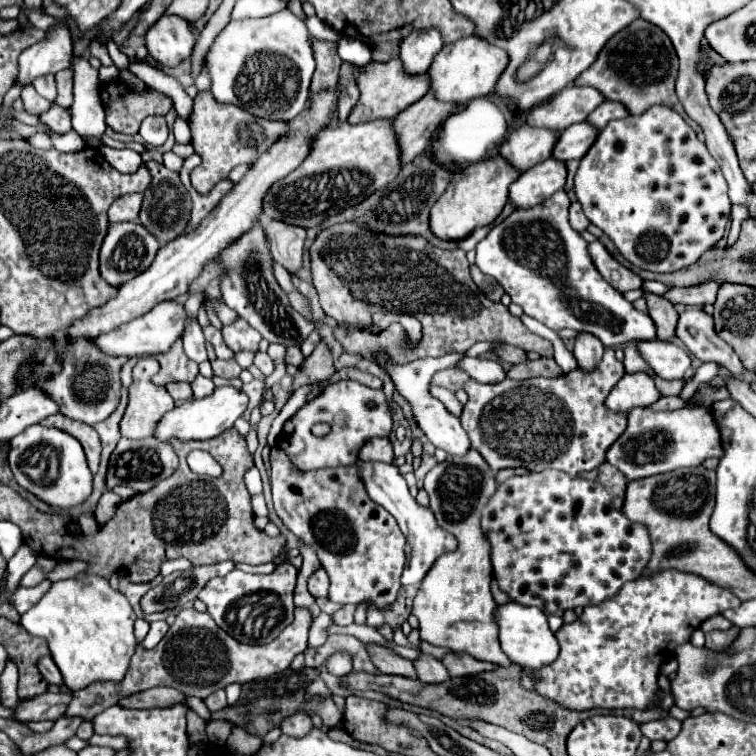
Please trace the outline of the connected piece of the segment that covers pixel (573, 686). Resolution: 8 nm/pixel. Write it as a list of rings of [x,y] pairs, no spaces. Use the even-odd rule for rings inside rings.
[[[660,571],[658,575],[630,581],[622,587],[622,591],[618,591],[618,595],[606,599],[606,603],[584,607],[584,613],[574,623],[564,625],[556,633],[560,655],[554,663],[538,669],[538,693],[576,711],[594,707],[646,709],[654,703],[658,691],[658,669],[664,661],[674,657],[674,649],[686,643],[702,621],[722,613],[724,609],[736,609],[740,603],[742,601],[728,589],[682,571]]]

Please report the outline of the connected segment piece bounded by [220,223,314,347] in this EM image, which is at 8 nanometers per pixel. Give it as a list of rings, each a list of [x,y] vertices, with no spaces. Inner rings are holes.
[[[260,223],[242,235],[236,243],[232,243],[226,251],[222,251],[220,263],[226,265],[226,273],[220,285],[224,303],[242,319],[246,319],[266,341],[286,347],[300,345],[310,335],[310,331],[314,331],[314,323],[290,307],[288,295],[276,283],[272,275],[272,255],[266,247],[266,233]]]

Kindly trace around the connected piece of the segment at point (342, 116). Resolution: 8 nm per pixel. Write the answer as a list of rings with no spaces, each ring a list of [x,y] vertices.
[[[342,63],[342,69],[340,69],[340,79],[344,79],[342,83],[348,85],[344,87],[344,93],[342,93],[342,99],[338,103],[338,119],[340,123],[344,123],[352,111],[352,107],[358,103],[358,97],[360,97],[360,91],[356,87],[356,81],[352,79],[352,73],[350,73],[350,63]]]

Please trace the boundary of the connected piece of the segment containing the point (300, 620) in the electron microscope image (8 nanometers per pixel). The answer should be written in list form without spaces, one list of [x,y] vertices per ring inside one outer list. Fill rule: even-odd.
[[[296,607],[294,623],[286,627],[278,639],[268,645],[244,645],[222,631],[206,611],[200,613],[196,609],[184,609],[176,615],[176,621],[170,625],[166,637],[154,651],[144,651],[142,647],[136,649],[130,669],[120,683],[94,683],[82,691],[74,691],[64,717],[80,717],[82,721],[92,721],[98,713],[118,703],[120,697],[128,697],[130,693],[140,693],[158,685],[174,687],[192,697],[206,699],[230,683],[248,683],[252,679],[282,673],[290,667],[292,659],[306,649],[310,623],[310,609]]]

